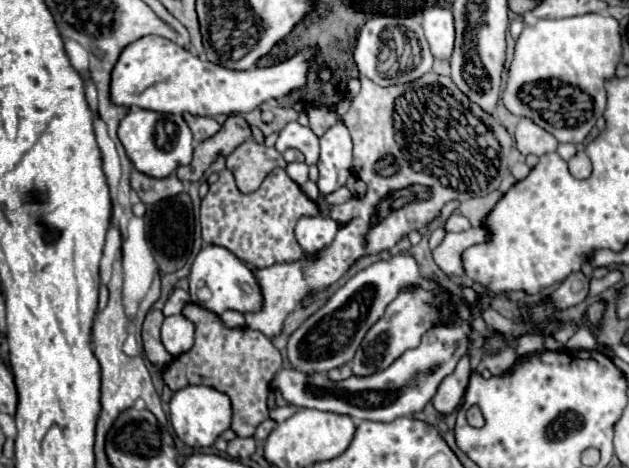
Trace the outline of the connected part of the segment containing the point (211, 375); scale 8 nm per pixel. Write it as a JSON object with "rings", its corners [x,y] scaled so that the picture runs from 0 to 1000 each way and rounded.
{"rings":[[[299,647],[289,665],[293,677],[312,694],[312,733],[302,750],[280,763],[258,797],[261,818],[273,831],[293,831],[299,823],[334,823],[356,835],[369,857],[369,917],[378,934],[401,934],[407,912],[426,891],[426,831],[436,797],[448,784],[448,763],[432,729],[404,703],[378,699],[359,703],[343,669]]]}

